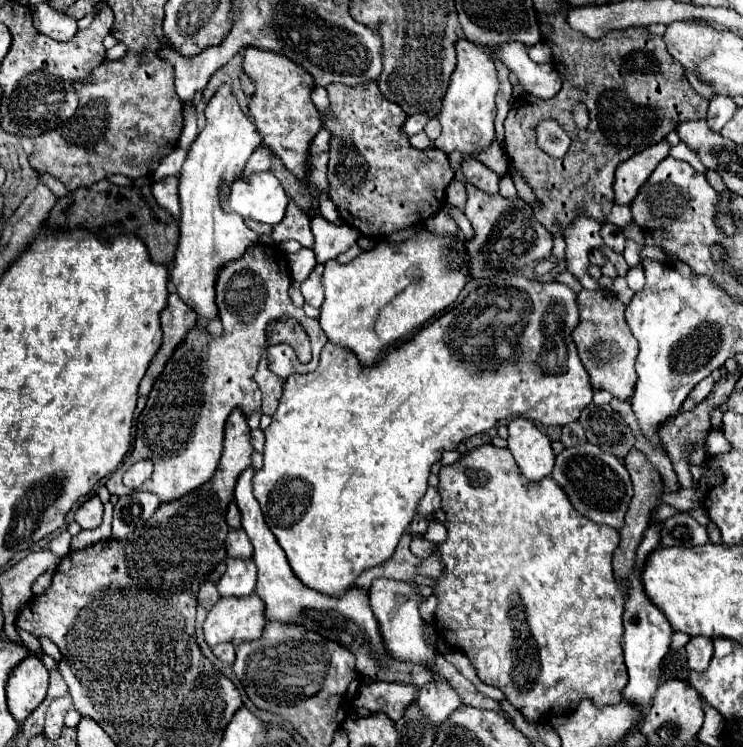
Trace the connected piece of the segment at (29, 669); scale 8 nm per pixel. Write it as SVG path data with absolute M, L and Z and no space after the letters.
M36 657L22 659L10 673L6 683L8 711L22 723L46 697L48 669Z

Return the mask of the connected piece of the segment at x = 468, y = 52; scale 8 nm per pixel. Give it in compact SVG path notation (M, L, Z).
M466 39L456 41L456 69L452 73L450 89L444 97L444 105L440 111L440 123L442 123L442 135L434 141L434 145L446 153L460 151L464 155L484 149L494 141L494 117L496 117L496 91L500 87L496 65L492 61L492 55L478 47L476 43L470 43Z

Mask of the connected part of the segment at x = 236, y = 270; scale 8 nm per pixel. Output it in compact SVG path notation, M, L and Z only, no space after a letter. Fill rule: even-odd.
M262 243L250 245L246 255L226 263L218 271L216 305L224 335L212 339L208 331L194 325L182 343L174 349L170 361L148 395L144 411L136 421L136 437L130 455L106 481L106 487L112 495L130 493L130 489L122 483L122 475L130 465L134 465L134 461L140 459L150 459L154 463L154 473L142 485L142 491L154 493L160 503L178 501L200 489L216 473L222 455L224 423L230 411L240 407L246 415L250 415L256 407L260 407L262 393L254 381L260 359L266 357L270 371L278 377L290 377L292 373L304 375L318 367L320 351L328 339L322 333L318 319L306 317L306 313L292 303L288 287L290 271L284 255ZM282 315L296 317L308 333L312 343L310 363L300 363L290 345L266 343L266 325Z

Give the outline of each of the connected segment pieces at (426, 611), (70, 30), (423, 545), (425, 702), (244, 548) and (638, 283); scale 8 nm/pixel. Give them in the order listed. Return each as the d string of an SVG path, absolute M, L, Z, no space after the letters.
M432 593L430 597L426 597L420 605L420 615L426 623L434 623L434 611L436 611L436 605L438 605L438 599L436 599L436 593Z
M48 3L36 5L32 9L32 15L34 15L34 27L40 33L52 37L54 41L70 41L76 33L76 19L52 9Z
M412 539L412 543L410 543L410 551L416 555L416 557L428 557L430 553L432 553L432 549L434 547L430 547L430 543L428 541L414 541Z
M436 675L436 681L420 689L418 705L434 725L440 725L456 707L460 707L460 695L448 679Z
M230 529L226 537L226 557L232 557L232 559L250 559L252 557L252 545L246 533L242 533L242 529Z
M640 265L632 267L632 269L626 273L626 283L628 283L628 287L630 287L634 293L642 291L642 287L644 287L644 273L642 273L642 267L640 267Z

